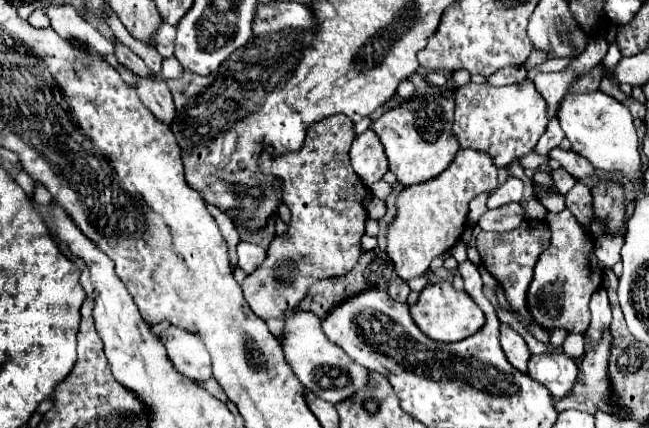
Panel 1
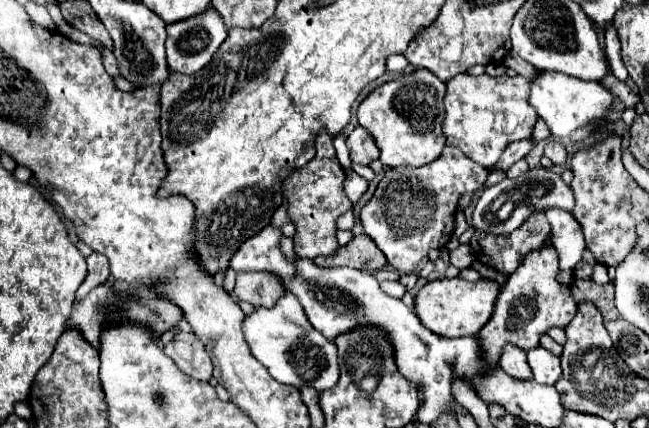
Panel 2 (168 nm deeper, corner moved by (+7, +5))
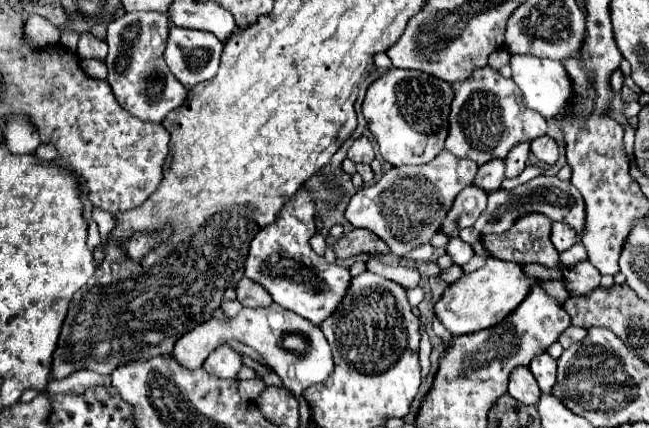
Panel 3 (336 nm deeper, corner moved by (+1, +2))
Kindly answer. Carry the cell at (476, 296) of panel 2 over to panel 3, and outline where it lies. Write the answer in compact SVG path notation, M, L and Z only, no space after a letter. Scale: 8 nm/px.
M489 257L483 267L479 267L477 271L473 271L469 275L463 275L459 281L455 281L447 287L447 291L435 305L435 315L439 317L439 321L445 325L445 329L451 335L475 333L475 331L495 327L497 323L501 323L513 309L519 307L519 303L527 297L527 293L535 285L539 285L541 289L547 289L547 295L555 297L559 301L559 305L563 305L569 297L569 293L561 281L557 281L557 279L545 281L545 279L537 279L537 277L527 277L519 265Z

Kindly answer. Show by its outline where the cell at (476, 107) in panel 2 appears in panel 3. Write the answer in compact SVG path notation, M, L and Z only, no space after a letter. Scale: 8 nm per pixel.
M489 65L475 69L467 81L453 83L453 91L455 99L451 103L445 149L455 157L467 157L477 165L491 159L503 159L515 145L533 141L547 129L547 121L533 109L527 109L527 103L523 101L515 83L501 77L499 71Z

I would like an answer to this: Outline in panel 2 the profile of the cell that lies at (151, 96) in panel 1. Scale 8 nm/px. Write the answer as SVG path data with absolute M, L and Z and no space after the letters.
M105 48L101 54L103 54L103 66L105 66L105 70L107 70L113 78L121 78L121 72L117 70L117 60L113 58L113 52Z

